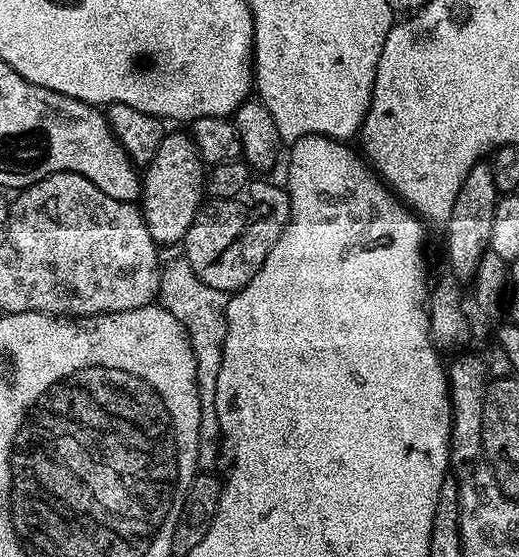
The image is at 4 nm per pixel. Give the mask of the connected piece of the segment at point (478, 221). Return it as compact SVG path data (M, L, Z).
M477 164L470 168L458 196L454 196L454 208L450 208L450 220L443 226L444 250L448 253L451 277L461 284L468 284L476 277L482 256L490 249L490 228L494 226L494 208L498 201L498 191L494 184L492 167Z

